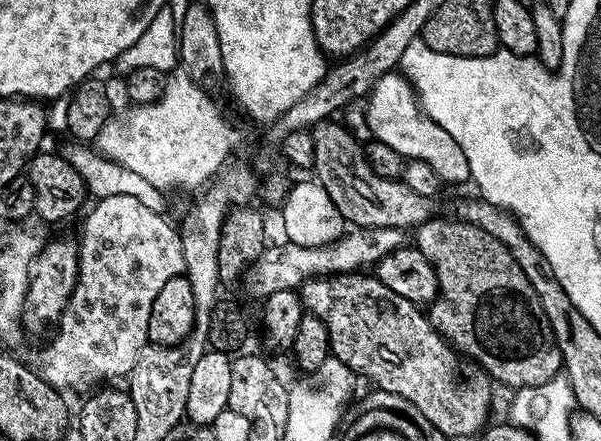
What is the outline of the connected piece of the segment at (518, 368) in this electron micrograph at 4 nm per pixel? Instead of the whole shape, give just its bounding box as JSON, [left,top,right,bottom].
[414,218,562,390]

